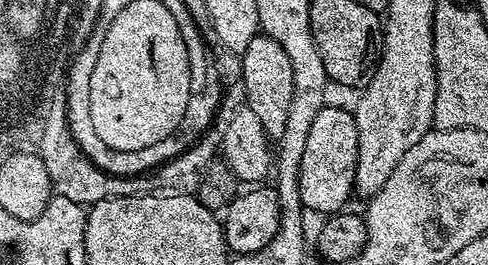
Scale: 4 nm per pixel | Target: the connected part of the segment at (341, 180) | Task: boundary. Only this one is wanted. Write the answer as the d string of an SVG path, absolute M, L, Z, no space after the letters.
M325 105L318 117L314 117L314 125L310 125L310 133L306 133L306 149L302 149L300 162L300 206L309 212L317 211L320 217L337 214L349 206L348 198L353 198L356 186L354 173L358 165L358 125L356 116L344 107Z

